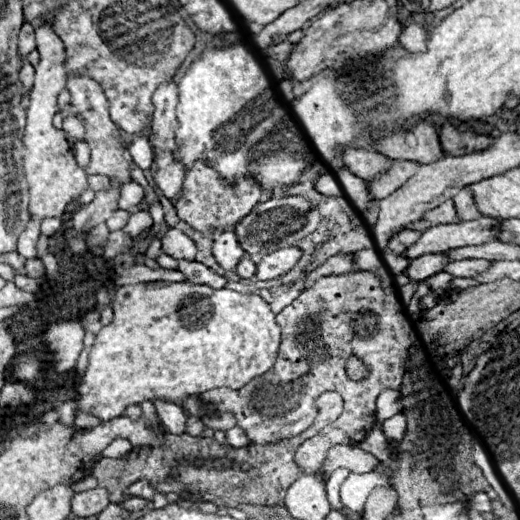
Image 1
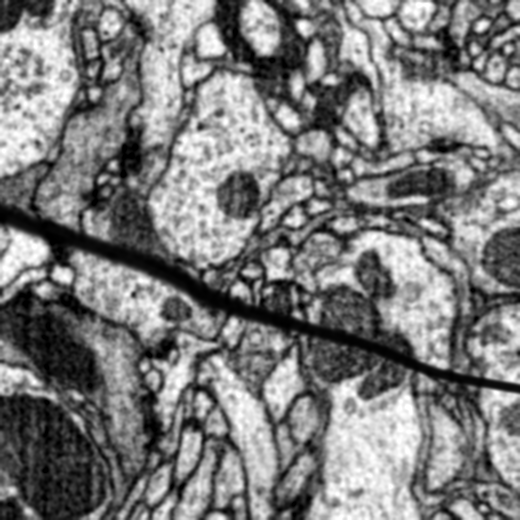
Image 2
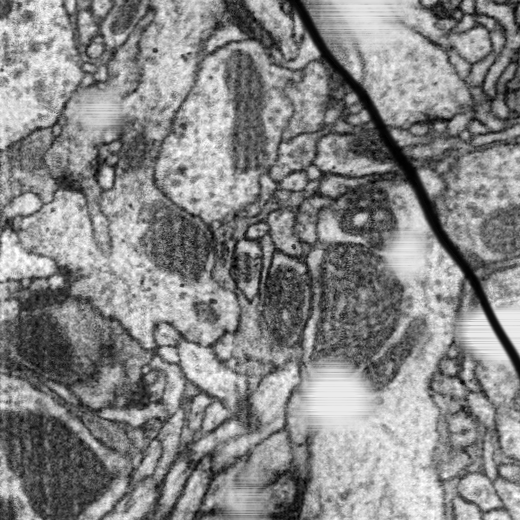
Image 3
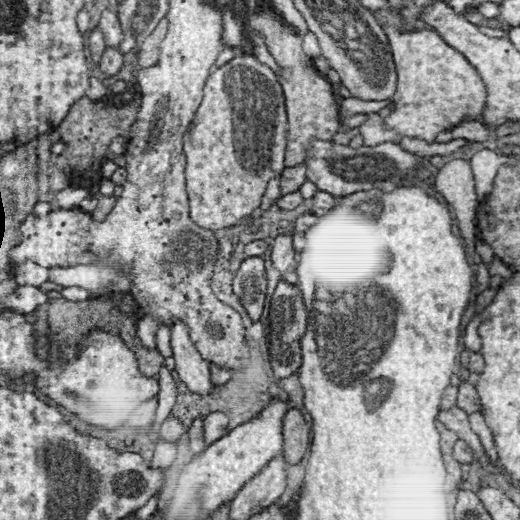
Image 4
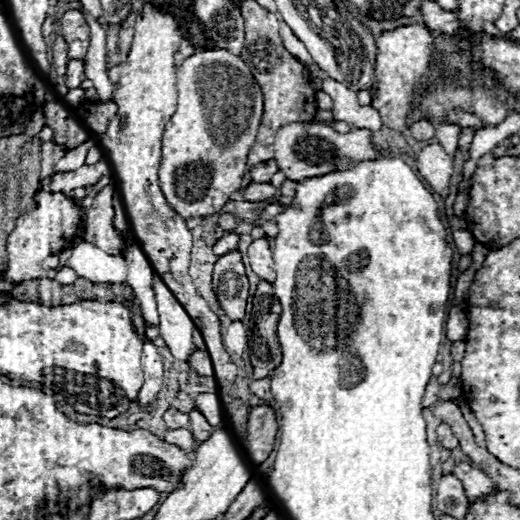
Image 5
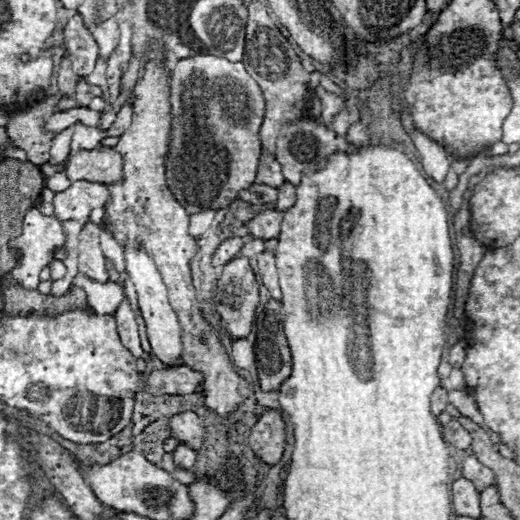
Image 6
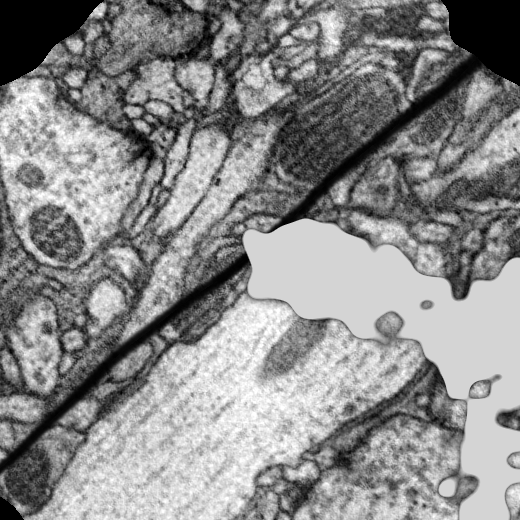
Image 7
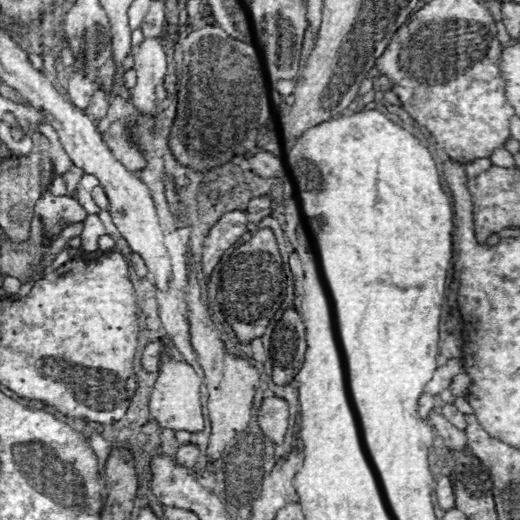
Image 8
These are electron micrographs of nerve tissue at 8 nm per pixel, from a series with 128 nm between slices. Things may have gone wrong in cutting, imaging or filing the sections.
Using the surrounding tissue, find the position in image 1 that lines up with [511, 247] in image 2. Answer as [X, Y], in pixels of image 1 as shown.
[128, 43]

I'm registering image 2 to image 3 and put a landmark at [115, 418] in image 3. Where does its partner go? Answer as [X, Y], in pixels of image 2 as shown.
[114, 417]

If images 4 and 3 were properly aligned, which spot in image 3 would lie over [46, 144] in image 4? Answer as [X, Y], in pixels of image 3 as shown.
[35, 133]

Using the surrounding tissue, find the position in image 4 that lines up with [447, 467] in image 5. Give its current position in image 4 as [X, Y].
[466, 479]

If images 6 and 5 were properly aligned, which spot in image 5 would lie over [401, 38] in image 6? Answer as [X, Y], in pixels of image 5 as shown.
[403, 31]

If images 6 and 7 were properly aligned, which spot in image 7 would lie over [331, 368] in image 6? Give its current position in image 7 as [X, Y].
[227, 368]

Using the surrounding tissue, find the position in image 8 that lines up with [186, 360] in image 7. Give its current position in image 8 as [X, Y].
[314, 377]

